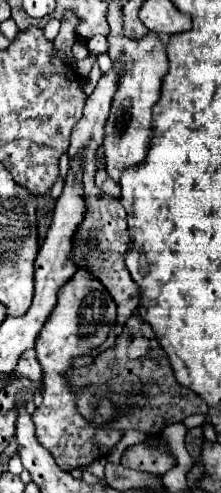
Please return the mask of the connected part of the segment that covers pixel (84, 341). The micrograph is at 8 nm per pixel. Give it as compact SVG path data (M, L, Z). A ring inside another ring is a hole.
M79 268L69 280L69 284L61 288L57 304L35 344L37 358L43 366L43 402L33 414L37 440L41 440L45 448L49 448L51 456L67 472L71 472L73 468L85 468L93 460L103 458L105 452L109 454L109 450L123 436L121 430L93 428L83 416L79 416L75 406L75 392L65 382L65 372L71 368L71 360L75 356L87 354L93 348L99 348L107 340L109 326L115 316L115 302L111 294L97 278L89 276L89 272Z

